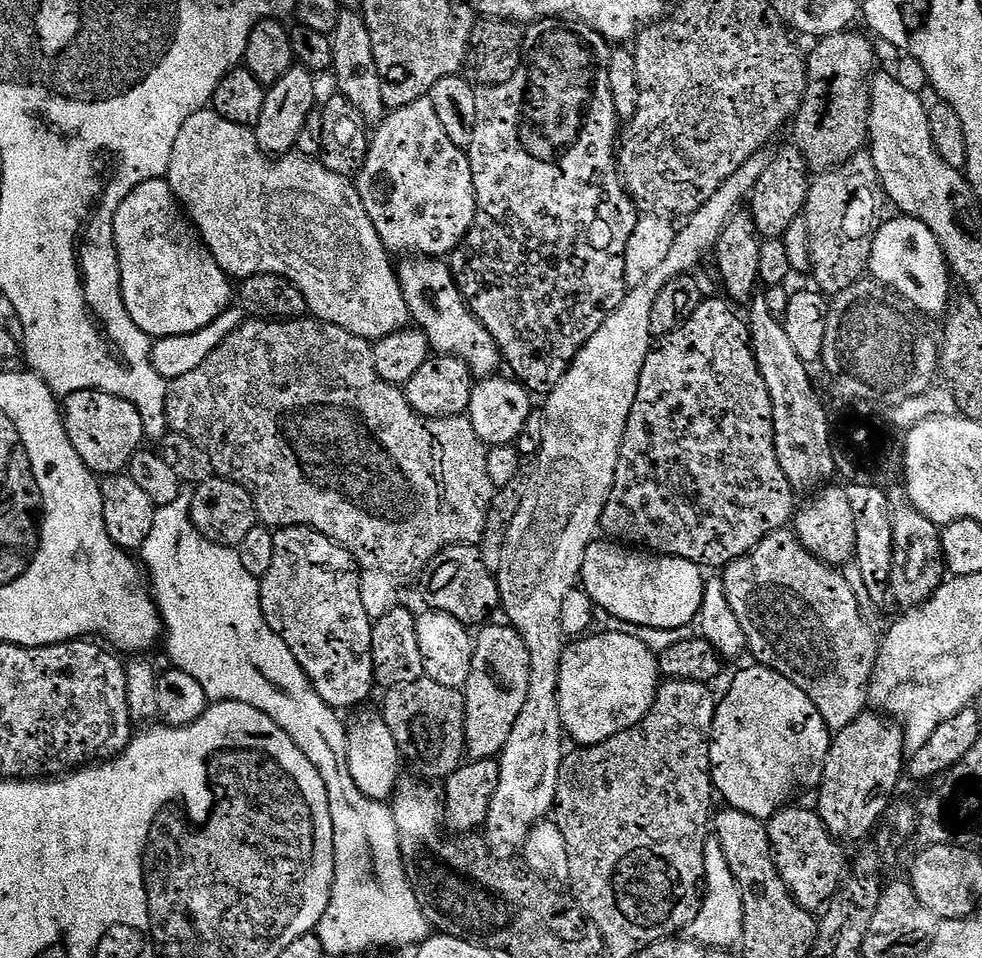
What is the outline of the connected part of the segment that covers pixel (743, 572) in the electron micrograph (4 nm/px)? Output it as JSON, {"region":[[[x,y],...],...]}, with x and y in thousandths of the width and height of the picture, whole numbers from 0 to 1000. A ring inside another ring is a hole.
{"region":[[[807,553],[785,555],[768,574],[764,574],[756,582],[743,587],[741,592],[736,594],[735,597],[739,627],[742,628],[743,636],[747,639],[748,644],[752,645],[752,649],[755,650],[756,658],[759,660],[761,680],[770,684],[769,692],[788,699],[792,704],[796,704],[796,708],[809,712],[809,716],[813,716],[813,720],[821,723],[825,729],[825,733],[829,733],[829,737],[833,737],[833,745],[837,745],[837,749],[843,755],[848,765],[853,765],[859,759],[865,758],[871,751],[880,745],[885,738],[883,716],[888,711],[892,684],[896,682],[894,664],[888,661],[887,653],[880,648],[880,643],[876,640],[876,626],[872,623],[872,618],[868,615],[867,608],[855,597],[857,596],[854,592],[840,588],[827,576],[823,576],[821,570],[818,569],[810,554]]]}

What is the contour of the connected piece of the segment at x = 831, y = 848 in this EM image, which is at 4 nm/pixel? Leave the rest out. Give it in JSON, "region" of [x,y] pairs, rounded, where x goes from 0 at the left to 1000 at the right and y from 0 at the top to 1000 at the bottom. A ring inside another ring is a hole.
{"region":[[[812,841],[799,842],[783,855],[782,877],[786,881],[790,906],[807,935],[819,949],[836,951],[856,926],[864,906],[858,882],[842,866],[832,847]],[[831,868],[840,868],[839,877]]]}

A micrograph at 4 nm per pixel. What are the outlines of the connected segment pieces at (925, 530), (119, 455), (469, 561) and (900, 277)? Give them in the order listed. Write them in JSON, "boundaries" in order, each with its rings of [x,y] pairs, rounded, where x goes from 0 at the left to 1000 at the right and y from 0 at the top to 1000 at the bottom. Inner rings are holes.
{"boundaries":[[[[928,528],[909,529],[908,552],[910,553],[910,578],[906,599],[907,625],[918,630],[918,636],[934,635],[944,628],[963,604],[961,575],[957,565],[958,552],[947,541]]],[[[98,406],[81,409],[81,468],[79,478],[88,482],[93,493],[103,498],[117,497],[130,487],[132,478],[144,471],[149,456],[145,445],[145,432],[132,420],[116,411],[100,409]]],[[[460,568],[442,581],[434,594],[436,606],[432,618],[436,621],[437,636],[460,642],[476,653],[489,653],[501,638],[509,635],[509,611],[506,602],[495,591],[488,571],[479,568]]],[[[920,223],[913,224],[911,228],[913,230],[901,229],[890,248],[888,268],[884,275],[887,287],[904,301],[909,301],[915,309],[923,311],[942,330],[946,332],[960,331],[964,327],[966,316],[971,309],[971,304],[969,304],[971,289],[965,279],[965,271],[961,268],[959,257],[955,253],[955,248],[951,248],[947,236]]]]}

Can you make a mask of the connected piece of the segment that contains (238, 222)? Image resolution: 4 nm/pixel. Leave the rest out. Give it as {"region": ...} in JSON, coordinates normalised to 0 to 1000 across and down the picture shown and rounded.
{"region":[[[205,115],[193,123],[189,123],[189,132],[185,132],[185,136],[181,136],[181,144],[177,147],[177,161],[173,161],[173,173],[169,187],[191,229],[199,234],[200,241],[203,242],[205,251],[214,261],[214,265],[218,265],[224,281],[234,290],[245,293],[259,286],[283,286],[295,294],[299,294],[299,299],[303,299],[303,303],[308,303],[314,316],[315,327],[321,333],[328,334],[332,338],[348,340],[348,344],[357,347],[358,338],[377,334],[377,322],[371,322],[371,319],[377,319],[379,313],[373,315],[371,307],[385,305],[383,299],[389,299],[387,294],[389,294],[391,282],[401,280],[401,271],[389,253],[385,240],[381,240],[381,232],[377,232],[377,223],[373,223],[373,215],[369,215],[369,207],[365,203],[362,191],[351,181],[332,177],[332,173],[327,171],[325,166],[317,163],[304,161],[294,161],[284,165],[272,163],[263,152],[260,137],[254,130],[234,127],[229,121],[217,115]]]}

